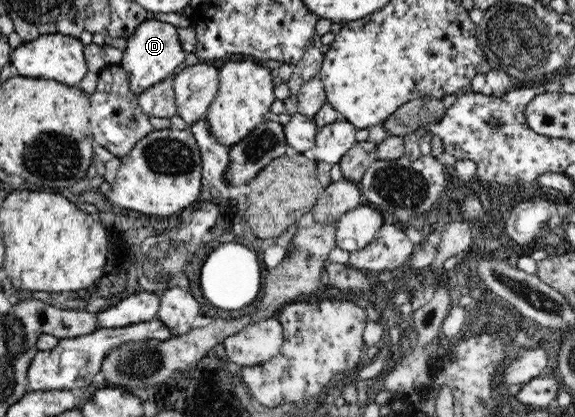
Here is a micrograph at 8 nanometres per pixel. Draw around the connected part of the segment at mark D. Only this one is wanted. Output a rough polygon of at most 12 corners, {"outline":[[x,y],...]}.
{"outline":[[152,18],[120,64],[138,96],[186,60],[177,26]]}

